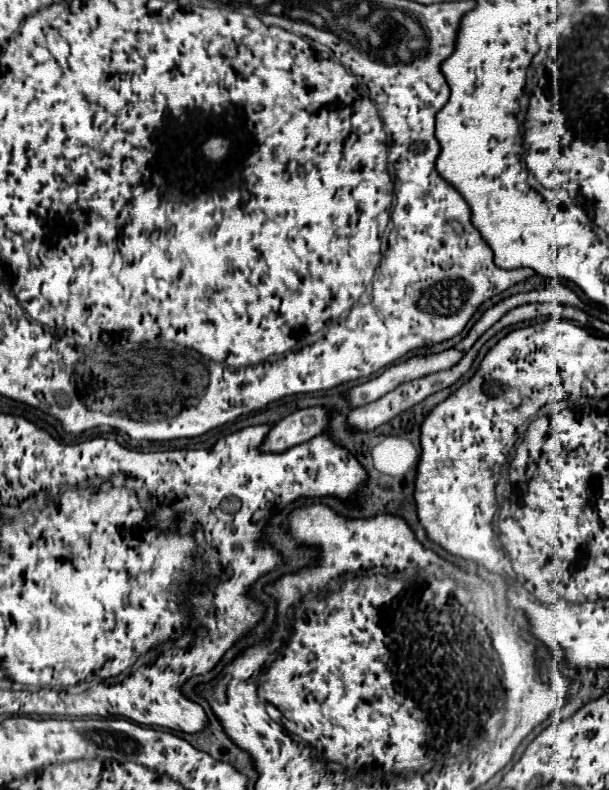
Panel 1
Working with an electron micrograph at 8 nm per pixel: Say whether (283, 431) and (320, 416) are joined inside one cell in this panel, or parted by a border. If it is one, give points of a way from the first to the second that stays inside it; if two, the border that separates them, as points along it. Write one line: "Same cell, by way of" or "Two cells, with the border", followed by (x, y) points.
Same cell, by way of (299, 438)

